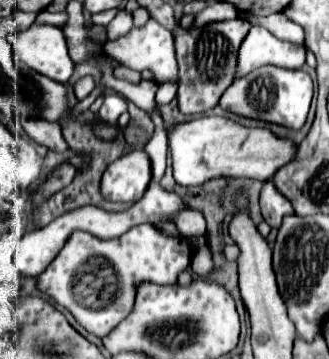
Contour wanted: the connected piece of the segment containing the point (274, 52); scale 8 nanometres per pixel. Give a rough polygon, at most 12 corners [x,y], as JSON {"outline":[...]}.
{"outline":[[251,27],[237,75],[275,65],[301,69],[305,47]]}

